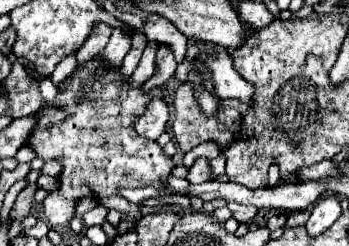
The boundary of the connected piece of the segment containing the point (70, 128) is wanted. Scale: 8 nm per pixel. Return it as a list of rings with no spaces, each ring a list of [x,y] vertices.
[[[95,57],[85,65],[77,65],[65,79],[65,89],[57,91],[59,107],[53,107],[51,103],[41,107],[37,113],[37,131],[33,131],[27,143],[27,147],[43,161],[57,159],[63,165],[59,187],[43,201],[43,213],[51,227],[67,225],[83,197],[105,199],[119,195],[119,189],[165,187],[175,169],[173,157],[165,155],[157,141],[145,139],[133,131],[133,123],[145,113],[149,99],[163,99],[169,93],[167,85],[143,91],[143,85],[131,87],[129,79],[123,81],[121,69],[113,67],[113,73],[101,79],[101,83],[93,83],[93,95],[89,95],[85,103],[77,103],[81,83],[85,83],[85,79],[93,79],[93,63],[97,63]]]

